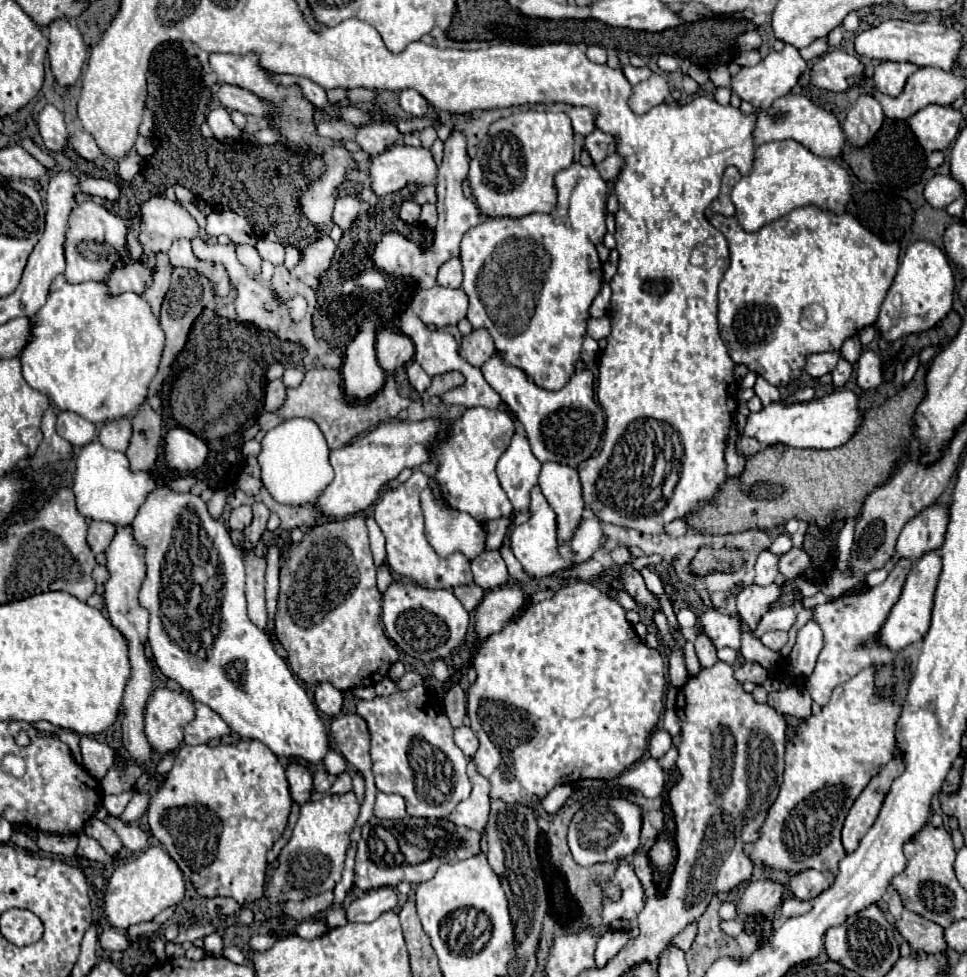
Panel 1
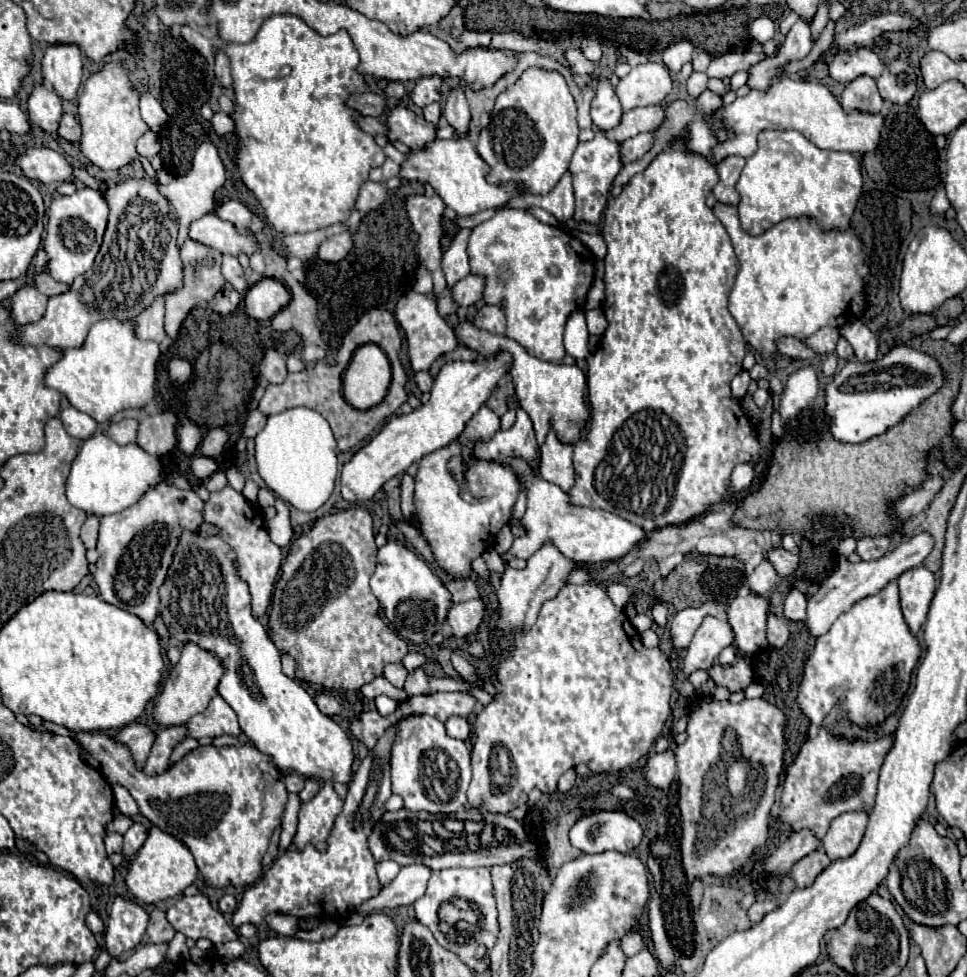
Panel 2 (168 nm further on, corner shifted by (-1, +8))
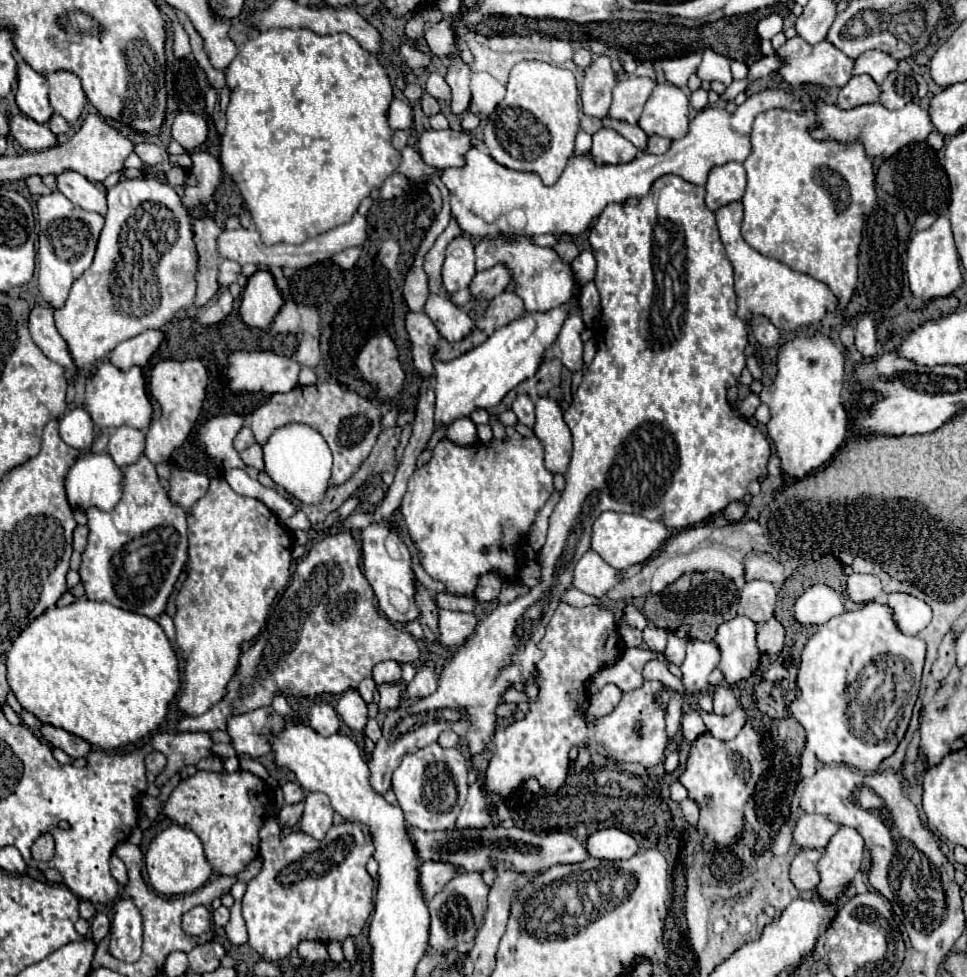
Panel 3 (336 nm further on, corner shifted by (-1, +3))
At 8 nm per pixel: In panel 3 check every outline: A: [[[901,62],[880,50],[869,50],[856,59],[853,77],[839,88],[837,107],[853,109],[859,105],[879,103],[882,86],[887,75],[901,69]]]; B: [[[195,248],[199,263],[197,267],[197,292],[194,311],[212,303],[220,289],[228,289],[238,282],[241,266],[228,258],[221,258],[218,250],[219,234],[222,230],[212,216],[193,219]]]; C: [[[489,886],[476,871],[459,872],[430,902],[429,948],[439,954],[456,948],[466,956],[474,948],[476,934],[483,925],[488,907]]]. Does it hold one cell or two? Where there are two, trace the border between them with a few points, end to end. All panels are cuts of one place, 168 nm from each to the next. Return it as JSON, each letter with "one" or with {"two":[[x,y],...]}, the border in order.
{"A":{"two":[[853,75],[866,73],[878,86]]},"B":{"two":[[221,258],[217,273],[217,283],[220,288]]},"C":"one"}

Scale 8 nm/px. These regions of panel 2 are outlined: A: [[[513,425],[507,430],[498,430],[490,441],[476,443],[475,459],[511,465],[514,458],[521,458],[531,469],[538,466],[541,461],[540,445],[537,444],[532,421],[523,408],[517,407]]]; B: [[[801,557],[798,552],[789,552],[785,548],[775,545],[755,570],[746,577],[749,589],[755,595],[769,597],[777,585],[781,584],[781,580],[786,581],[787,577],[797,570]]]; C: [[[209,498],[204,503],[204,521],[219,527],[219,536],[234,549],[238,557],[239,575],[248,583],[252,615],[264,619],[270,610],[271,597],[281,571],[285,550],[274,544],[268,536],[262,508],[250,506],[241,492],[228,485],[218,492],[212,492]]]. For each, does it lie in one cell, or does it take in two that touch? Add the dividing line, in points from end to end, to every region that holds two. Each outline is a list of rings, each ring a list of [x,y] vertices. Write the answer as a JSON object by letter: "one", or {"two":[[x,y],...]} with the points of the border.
{"A":"one","B":{"two":[[764,557],[771,563],[780,580]]},"C":"one"}

